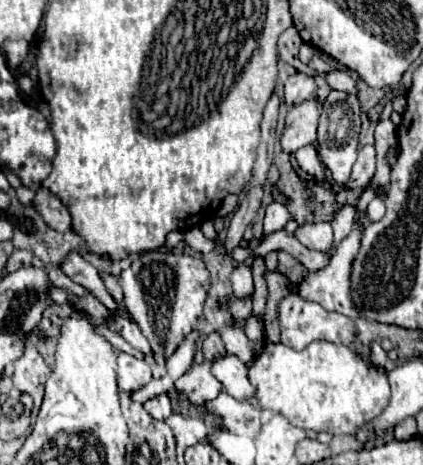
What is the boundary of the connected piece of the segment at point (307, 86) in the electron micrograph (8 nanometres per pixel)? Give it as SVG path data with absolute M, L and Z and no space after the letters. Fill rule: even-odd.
M295 73L285 81L285 103L293 107L301 101L307 101L315 95L315 79L303 73Z

